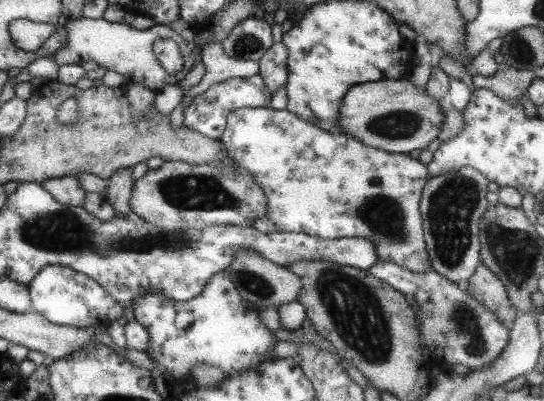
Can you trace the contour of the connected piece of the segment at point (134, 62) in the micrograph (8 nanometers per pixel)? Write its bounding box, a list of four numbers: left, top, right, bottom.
[52,16,200,92]

